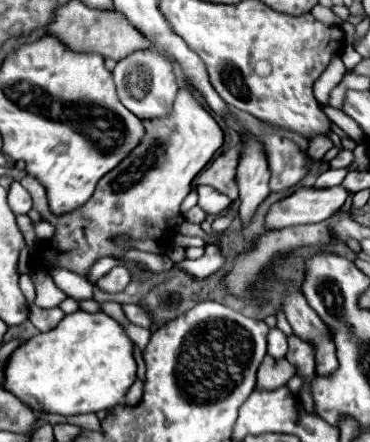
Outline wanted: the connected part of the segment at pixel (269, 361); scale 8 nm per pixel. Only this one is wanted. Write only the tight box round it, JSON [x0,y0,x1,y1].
[256,355,296,389]

